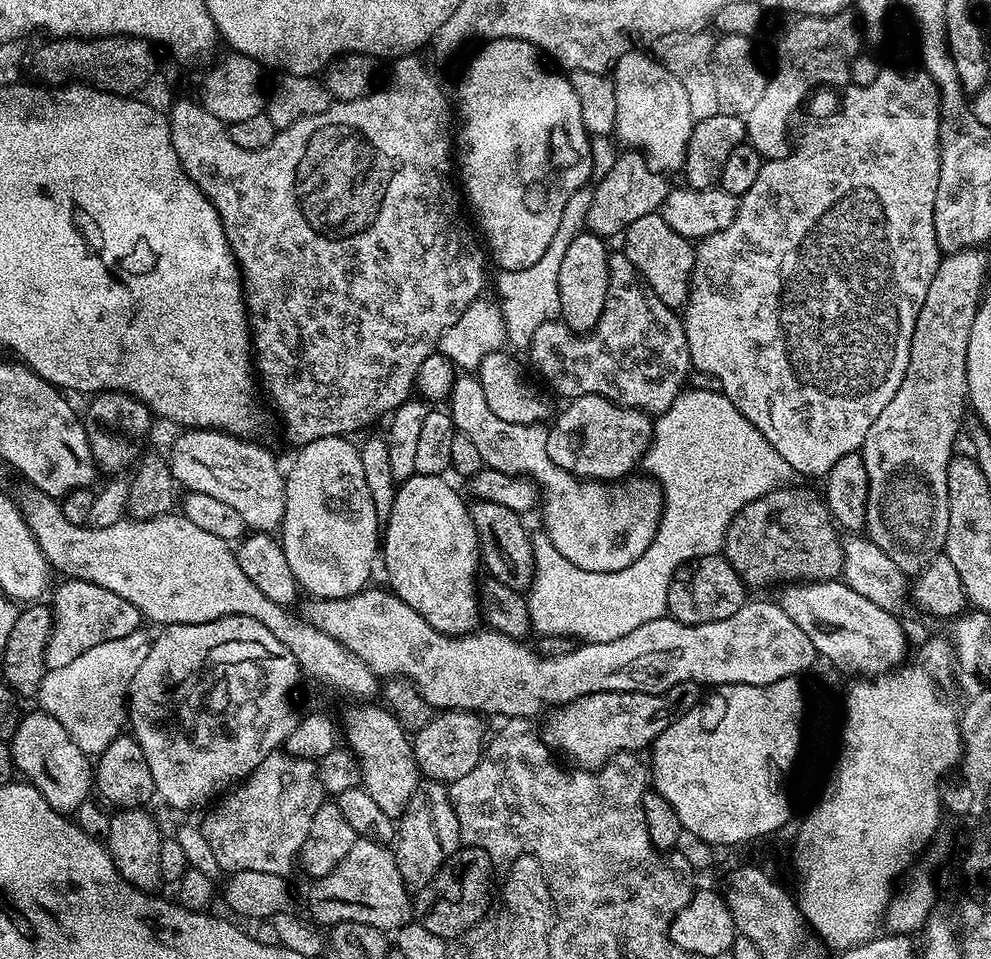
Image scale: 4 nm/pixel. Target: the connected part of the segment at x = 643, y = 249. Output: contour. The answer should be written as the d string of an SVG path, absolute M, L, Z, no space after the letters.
M658 212L643 215L624 230L622 251L640 272L658 298L670 310L683 307L688 296L688 282L691 280L695 251L691 241L671 230Z

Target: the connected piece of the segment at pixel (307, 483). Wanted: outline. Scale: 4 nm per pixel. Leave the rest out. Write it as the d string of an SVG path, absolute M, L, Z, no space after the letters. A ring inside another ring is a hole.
M323 436L303 445L285 475L286 506L280 541L297 585L315 599L335 600L363 591L369 583L374 554L380 544L380 525L366 483L360 451L344 436Z

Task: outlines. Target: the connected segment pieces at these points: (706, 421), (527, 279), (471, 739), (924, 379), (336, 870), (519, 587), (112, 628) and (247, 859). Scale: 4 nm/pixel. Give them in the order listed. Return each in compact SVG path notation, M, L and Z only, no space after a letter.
M691 388L681 392L666 411L659 413L652 442L642 457L642 468L644 464L648 471L645 473L659 484L664 494L664 513L660 515L656 539L634 563L622 570L588 571L584 592L580 592L580 596L576 596L576 592L568 592L564 600L556 600L556 612L564 612L564 616L552 616L552 624L544 620L544 624L535 630L537 633L578 636L587 643L604 644L625 637L646 622L661 619L667 613L669 582L674 578L675 568L687 560L695 562L701 556L719 553L724 547L726 530L736 514L777 487L776 471L782 468L782 461L763 434L728 401L723 392Z
M585 186L580 188L567 200L563 208L562 221L558 224L554 236L550 240L546 251L538 262L518 271L502 270L497 273L496 288L498 290L498 307L504 319L505 337L510 344L527 347L538 334L538 327L553 317L555 319L560 310L558 298L558 271L562 266L563 255L567 247L578 233L583 231L587 223L589 210L592 208L594 190Z
M472 710L437 711L431 722L411 737L417 769L427 779L441 782L451 782L470 774L483 757L486 747L484 724L479 719L483 720Z
M918 334L912 335L910 342L910 358L906 362L906 374L902 378L902 386L898 386L898 394L894 394L894 398L890 398L890 402L886 402L886 410L882 410L882 414L878 414L878 418L874 418L874 426L870 426L870 430L866 434L862 445L862 455L864 457L864 466L866 474L870 474L868 480L868 496L870 504L866 504L866 514L864 515L863 531L866 533L867 539L874 542L874 546L878 546L878 550L882 550L882 554L886 554L886 558L890 558L894 562L894 566L898 566L898 570L902 570L905 574L919 573L921 568L925 568L931 560L936 559L944 551L944 543L946 542L946 529L950 526L950 510L948 506L948 495L946 494L946 470L948 463L952 461L954 449L952 443L956 440L956 415L960 410L956 406L949 406L950 402L964 400L966 393L957 386L943 384L941 377L934 376L930 368L930 360L924 358L924 352L930 352L932 348L928 344L918 342Z
M357 838L350 852L328 874L312 885L308 908L312 911L311 919L317 925L362 922L366 926L395 930L409 923L410 913L414 908L410 889L398 870L395 851L389 845L373 840Z
M475 501L470 508L474 530L479 534L482 560L491 575L516 592L527 593L535 578L535 562L532 553L532 537L524 529L525 517L510 510L510 506L498 506L498 502Z
M65 580L68 581L57 590L56 597L50 600L52 633L44 651L44 663L49 669L67 666L91 647L122 638L139 629L142 624L139 610L130 602L126 602L126 598L118 598L118 594L93 584L90 580Z
M273 754L262 761L252 771L251 776L243 782L237 783L215 805L217 808L202 822L202 829L221 869L227 870L229 873L242 870L262 870L266 874L287 877L288 871L292 867L297 867L301 848L311 830L312 816L317 808L325 803L325 800L326 791L320 784L318 768L313 761L299 760L296 756L287 754Z

